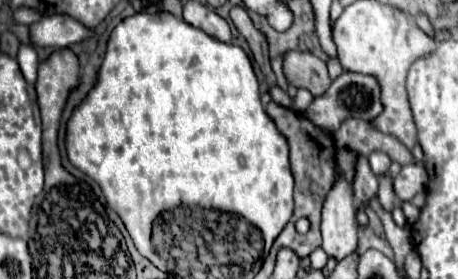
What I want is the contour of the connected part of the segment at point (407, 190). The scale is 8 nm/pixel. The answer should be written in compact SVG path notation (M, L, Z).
M405 165L399 172L399 175L393 179L395 194L402 202L409 202L415 193L423 191L426 188L428 174L424 166Z

